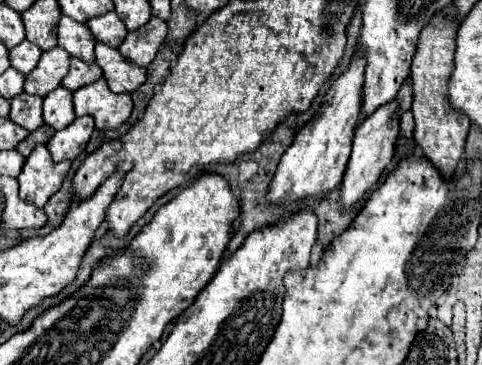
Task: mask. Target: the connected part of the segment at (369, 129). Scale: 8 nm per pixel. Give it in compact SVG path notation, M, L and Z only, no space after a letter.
M393 100L391 104L385 104L385 108L377 108L377 112L373 112L373 116L367 116L363 124L355 130L351 158L349 158L343 182L339 186L339 204L343 208L353 208L365 196L365 192L379 180L379 176L391 162L393 146L399 132L399 120L395 116L395 110L397 110L397 100Z

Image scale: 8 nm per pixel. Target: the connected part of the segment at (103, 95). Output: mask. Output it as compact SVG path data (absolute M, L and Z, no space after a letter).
M103 78L75 90L73 104L75 104L75 114L93 116L95 128L99 128L99 130L119 128L123 122L127 122L127 118L131 116L131 110L133 110L131 96L111 92Z

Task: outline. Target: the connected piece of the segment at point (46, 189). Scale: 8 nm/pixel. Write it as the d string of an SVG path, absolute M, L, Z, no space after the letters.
M37 144L31 156L25 160L21 174L17 176L21 200L27 200L37 208L43 208L47 200L61 188L69 168L69 160L55 164L45 144Z

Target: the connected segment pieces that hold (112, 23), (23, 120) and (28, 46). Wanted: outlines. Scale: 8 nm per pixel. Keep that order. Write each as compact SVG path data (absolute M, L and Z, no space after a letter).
M115 12L91 18L87 22L87 26L89 26L89 30L91 30L91 34L95 36L97 42L109 44L111 48L119 48L119 44L123 42L123 38L127 34L125 24L115 16Z
M21 92L21 94L17 94L11 100L11 114L9 114L9 118L15 124L19 124L19 126L27 128L29 132L33 132L33 130L37 130L43 124L41 104L43 104L41 96L31 96L27 92Z
M23 40L15 48L11 48L9 54L11 54L11 66L23 74L29 74L37 66L41 50L35 44L31 44L29 40Z

